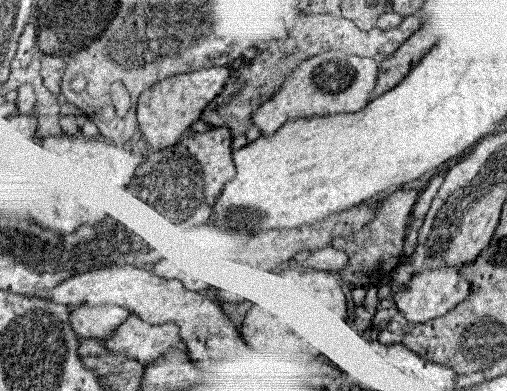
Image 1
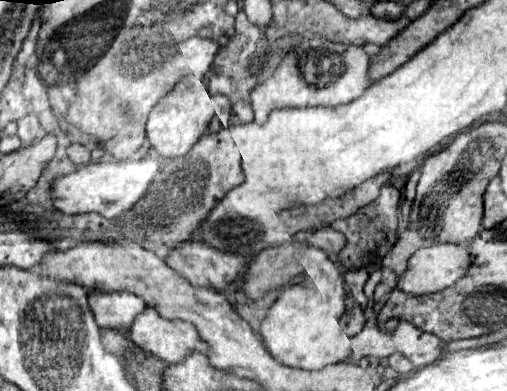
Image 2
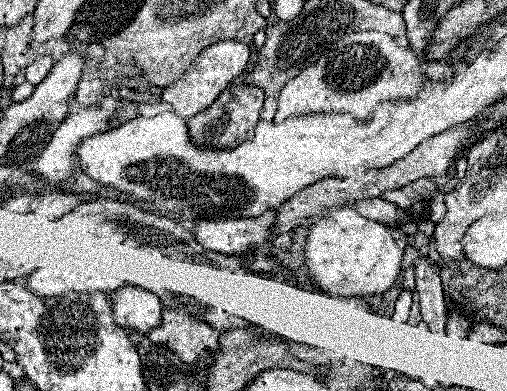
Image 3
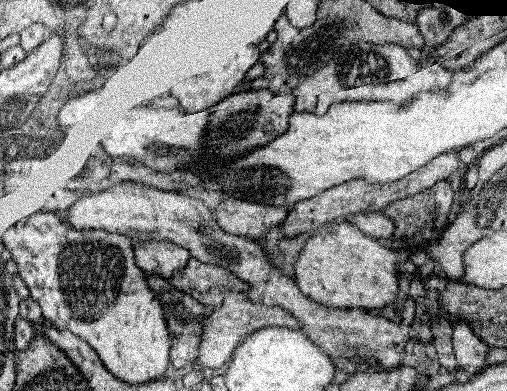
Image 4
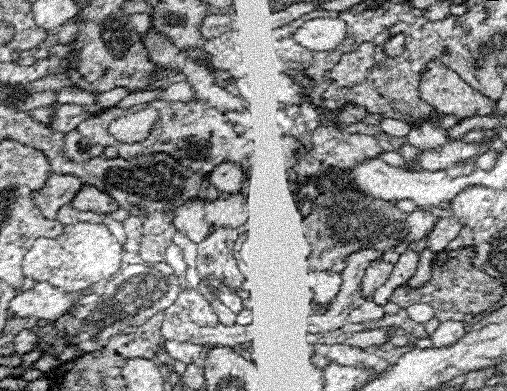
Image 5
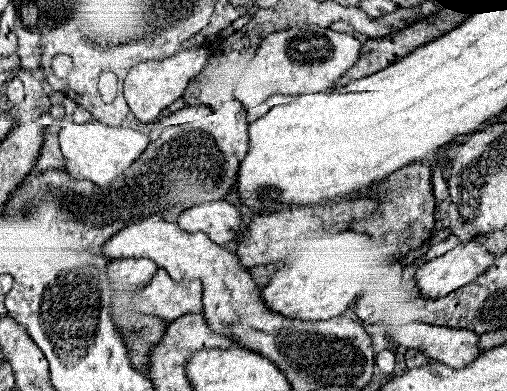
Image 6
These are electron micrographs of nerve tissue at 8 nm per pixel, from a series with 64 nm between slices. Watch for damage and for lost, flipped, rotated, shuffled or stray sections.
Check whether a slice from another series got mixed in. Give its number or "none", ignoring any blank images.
5

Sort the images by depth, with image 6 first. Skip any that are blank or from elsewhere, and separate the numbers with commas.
6, 1, 2, 4, 3

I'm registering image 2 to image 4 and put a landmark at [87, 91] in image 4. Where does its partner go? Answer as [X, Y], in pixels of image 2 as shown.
[87, 170]

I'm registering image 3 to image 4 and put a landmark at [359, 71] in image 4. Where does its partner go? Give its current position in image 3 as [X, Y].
[347, 63]

